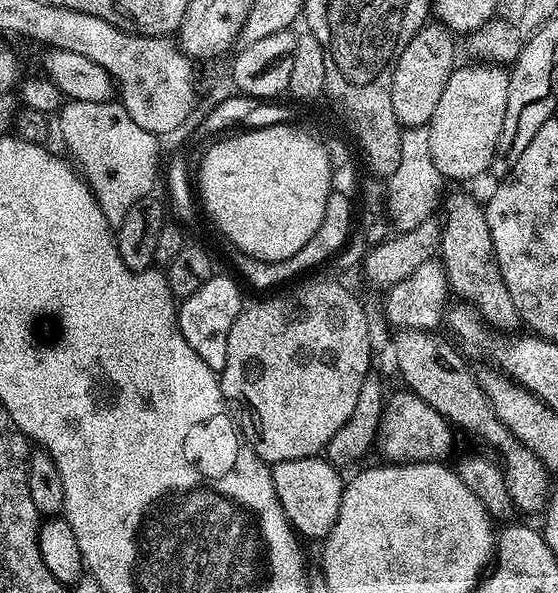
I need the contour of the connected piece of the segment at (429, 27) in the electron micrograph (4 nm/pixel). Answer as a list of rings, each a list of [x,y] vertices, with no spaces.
[[[428,21],[414,34],[412,41],[404,45],[404,53],[400,53],[392,73],[392,109],[396,109],[396,117],[403,128],[425,127],[432,113],[436,113],[444,85],[448,85],[448,77],[452,77],[456,66],[454,39],[455,32],[442,23]]]

